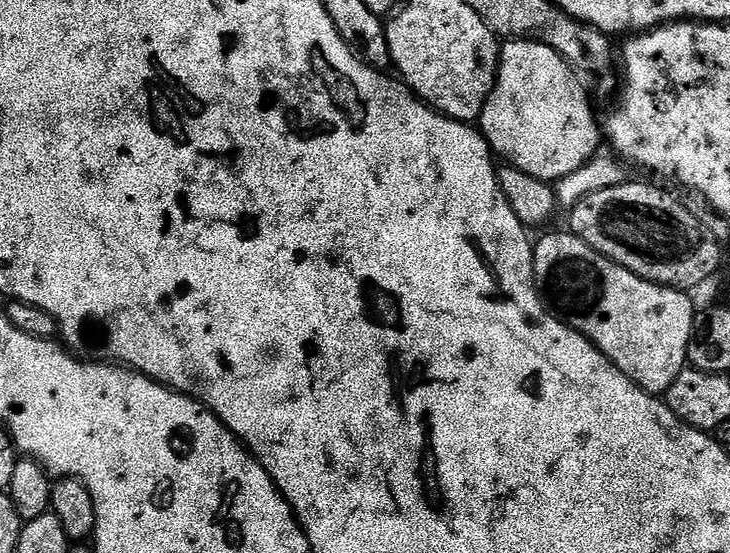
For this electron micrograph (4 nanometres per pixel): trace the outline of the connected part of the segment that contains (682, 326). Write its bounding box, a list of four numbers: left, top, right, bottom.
[532,231,694,393]

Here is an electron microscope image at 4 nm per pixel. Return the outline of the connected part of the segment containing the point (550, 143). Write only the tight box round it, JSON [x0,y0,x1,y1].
[478,40,602,182]

